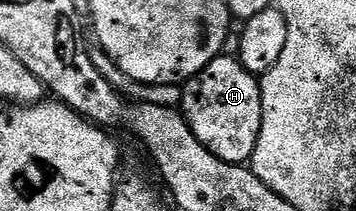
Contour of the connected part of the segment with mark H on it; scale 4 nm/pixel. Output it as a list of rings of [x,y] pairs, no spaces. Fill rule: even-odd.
[[[220,55],[182,88],[181,112],[190,130],[211,154],[223,162],[246,164],[256,149],[263,118],[259,82],[236,56]]]

